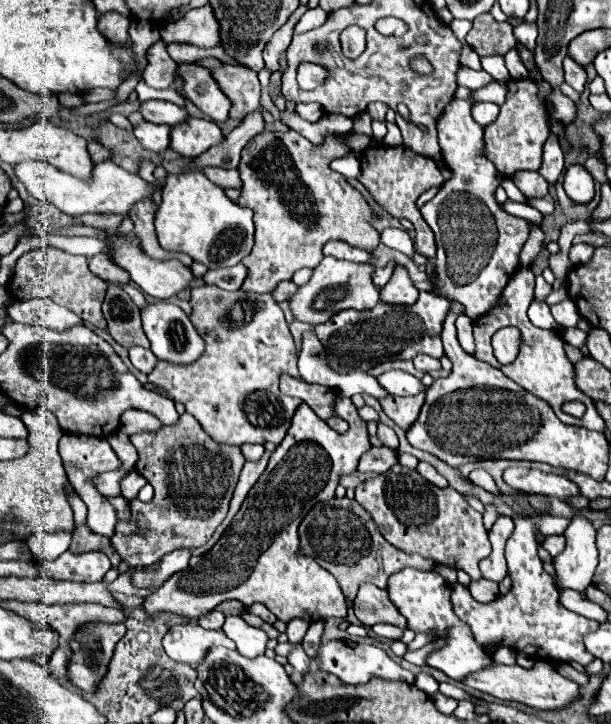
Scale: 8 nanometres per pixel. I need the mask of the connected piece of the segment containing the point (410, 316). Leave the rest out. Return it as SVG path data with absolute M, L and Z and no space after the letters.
M429 291L419 293L419 303L413 307L381 305L367 311L345 309L333 315L327 323L315 325L315 333L327 349L329 365L337 371L369 371L371 367L391 359L413 359L417 353L443 357L441 325L449 311L449 301Z

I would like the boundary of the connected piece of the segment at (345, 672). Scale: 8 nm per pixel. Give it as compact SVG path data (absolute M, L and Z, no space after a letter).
M331 641L321 645L319 649L319 659L317 659L319 669L329 671L337 675L343 683L367 683L373 675L383 677L383 679L393 679L393 681L405 681L413 683L415 675L403 667L399 667L391 657L387 657L385 651L381 651L377 645L371 643L353 643L353 641Z

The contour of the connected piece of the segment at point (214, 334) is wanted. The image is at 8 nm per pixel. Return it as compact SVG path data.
M201 285L201 287L195 287L191 289L191 323L195 323L195 329L199 331L199 335L203 337L205 341L205 355L203 359L199 359L197 363L189 365L189 367L169 367L169 363L157 363L157 367L153 369L153 373L147 377L147 381L151 385L157 387L157 393L159 395L165 395L167 399L173 399L175 403L183 403L183 407L187 409L187 413L191 413L203 427L209 435L213 435L213 439L217 439L219 443L233 443L233 445L243 445L243 443L267 443L267 441L273 441L275 445L279 445L291 425L291 417L295 413L295 409L303 403L301 399L297 397L285 397L281 395L279 391L279 379L281 375L291 375L295 379L303 379L297 371L297 355L295 355L295 345L293 345L293 337L289 333L289 327L285 323L285 317L283 317L283 311L279 309L277 301L271 299L273 295L271 293L263 293L263 295L257 295L257 293L245 293L245 291L223 291L215 285Z

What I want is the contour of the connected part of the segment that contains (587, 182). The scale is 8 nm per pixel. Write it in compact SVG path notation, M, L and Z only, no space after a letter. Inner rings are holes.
M573 165L573 167L569 167L565 171L563 189L565 189L565 193L569 195L569 199L573 203L589 203L593 199L593 195L595 195L593 177L581 165Z

